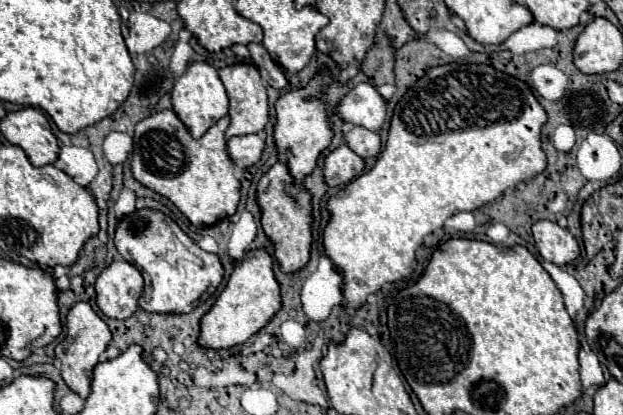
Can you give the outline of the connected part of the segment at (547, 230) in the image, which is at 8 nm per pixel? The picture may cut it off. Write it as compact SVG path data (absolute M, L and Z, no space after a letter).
M537 221L533 225L533 239L539 255L549 263L567 265L579 257L575 237L553 221Z

